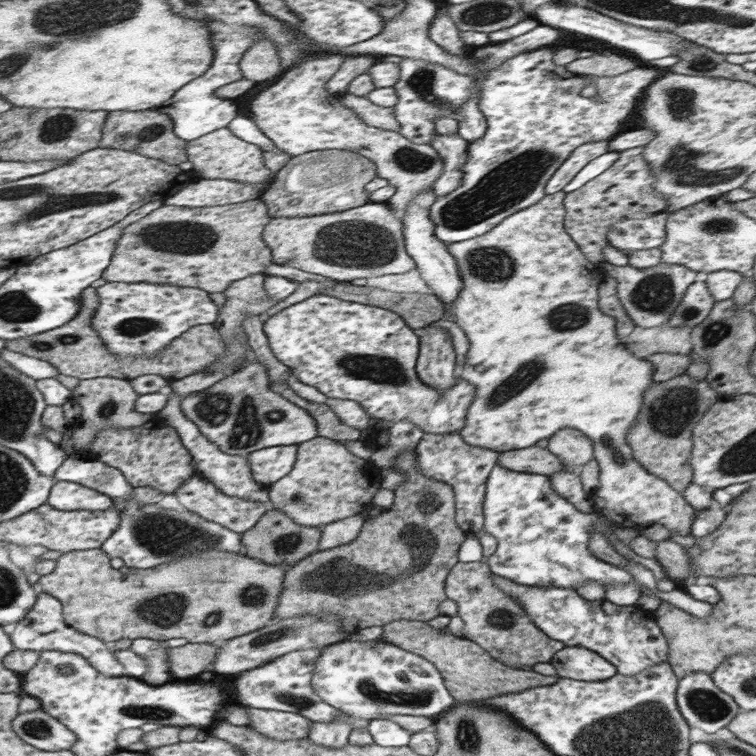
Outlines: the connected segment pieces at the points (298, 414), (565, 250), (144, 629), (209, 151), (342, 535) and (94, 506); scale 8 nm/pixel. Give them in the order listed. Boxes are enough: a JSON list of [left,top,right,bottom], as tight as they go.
[[181,361,318,456],[444,190,698,536],[39,548,290,645],[187,127,272,184],[319,513,365,550],[49,481,114,511]]

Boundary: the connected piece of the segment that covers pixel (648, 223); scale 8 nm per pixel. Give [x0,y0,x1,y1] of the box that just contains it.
[610,212,670,255]

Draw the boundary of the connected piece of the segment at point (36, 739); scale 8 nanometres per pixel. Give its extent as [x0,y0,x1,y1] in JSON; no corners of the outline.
[15,708,79,750]

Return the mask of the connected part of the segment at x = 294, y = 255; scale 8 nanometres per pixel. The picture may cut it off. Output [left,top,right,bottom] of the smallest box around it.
[263,203,415,281]

